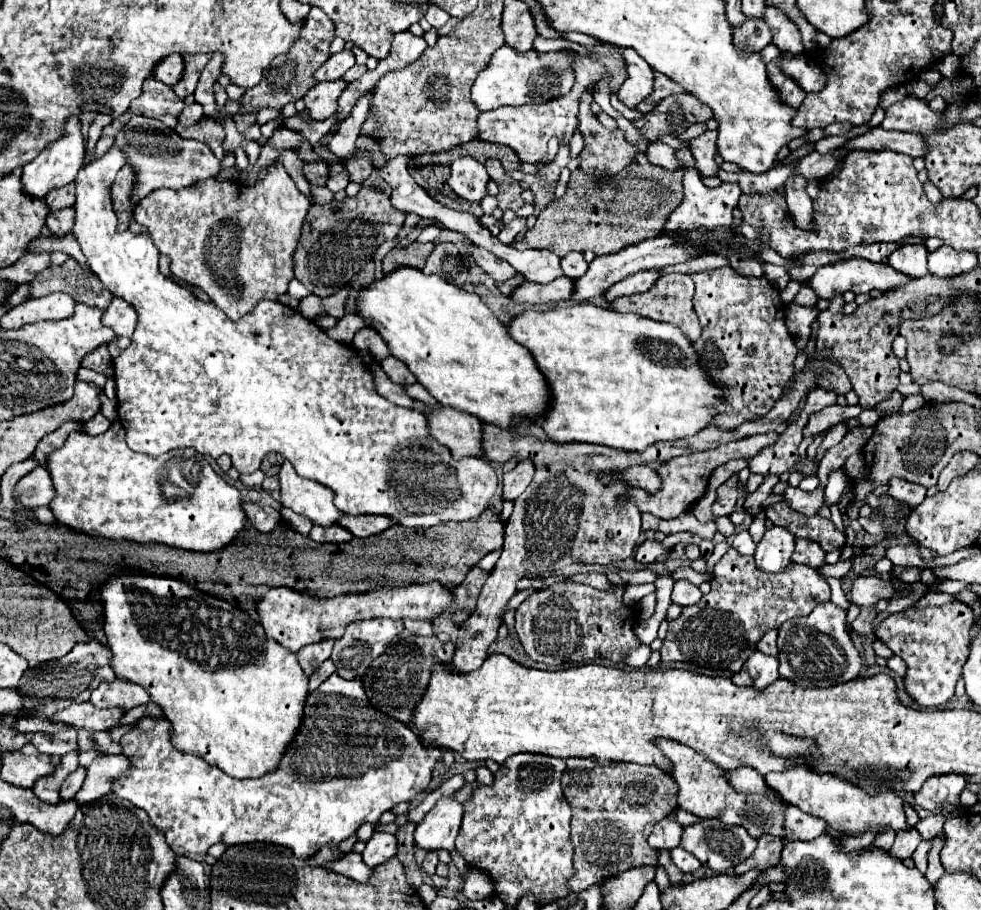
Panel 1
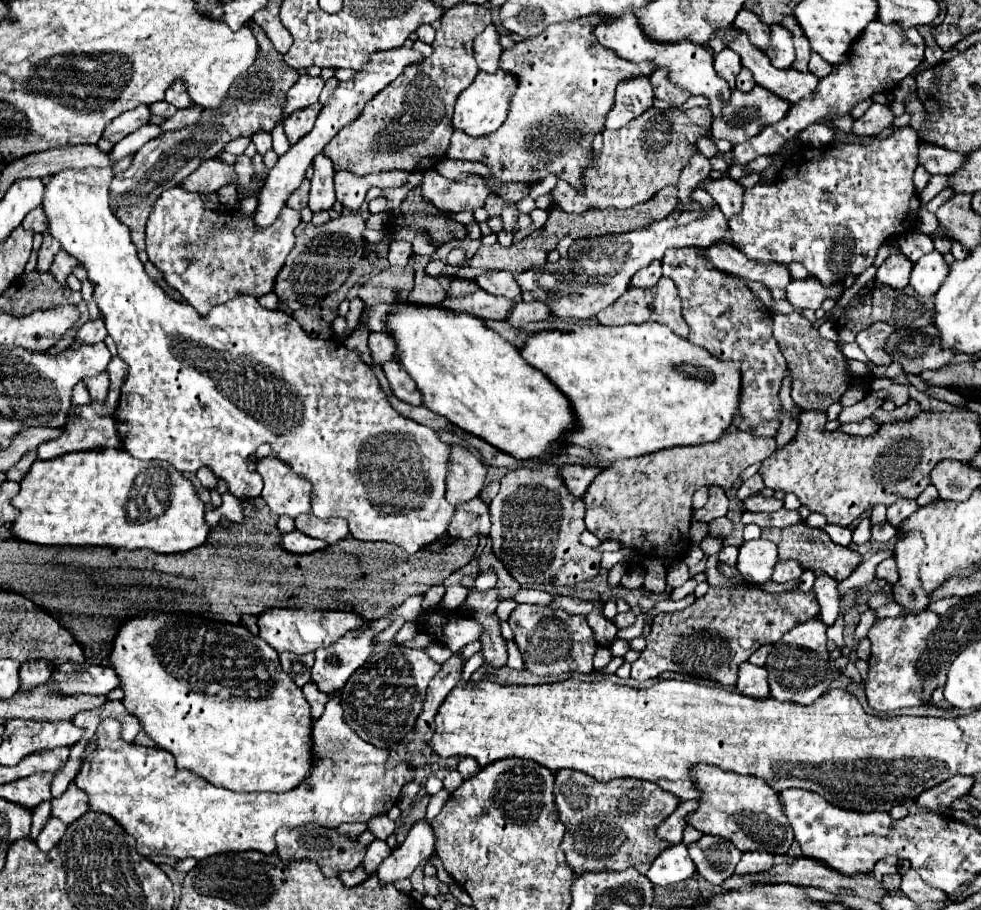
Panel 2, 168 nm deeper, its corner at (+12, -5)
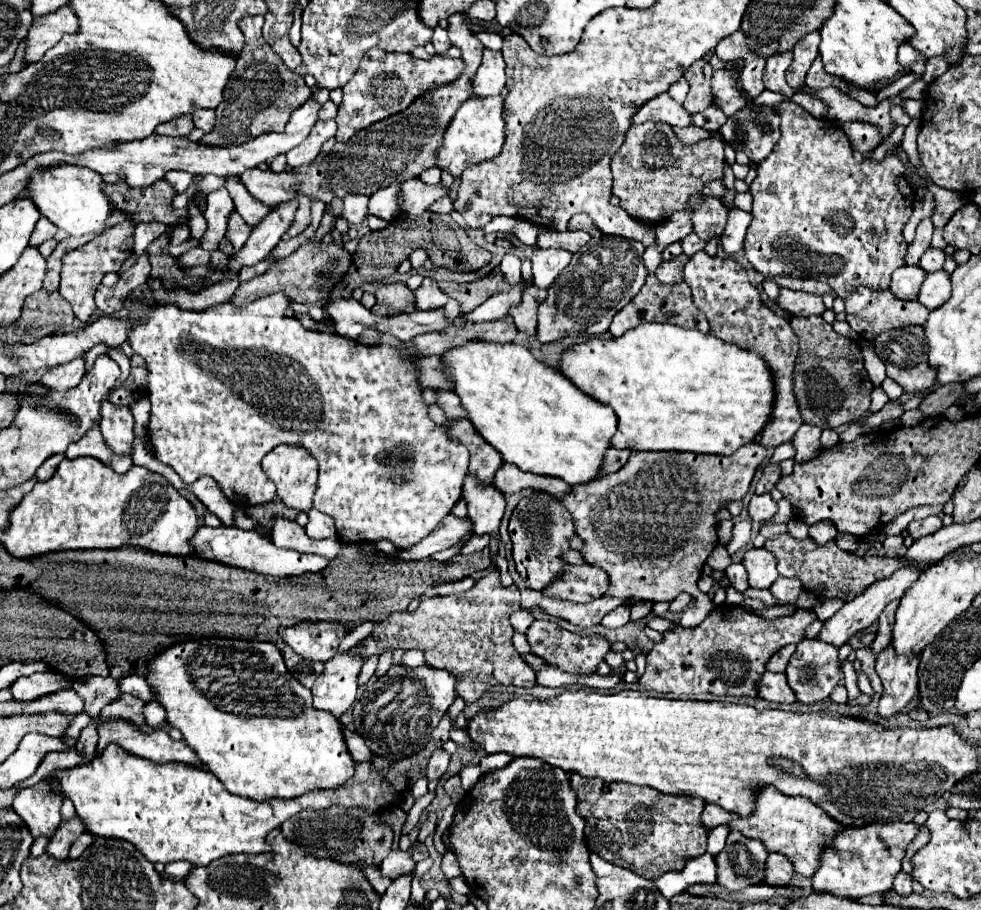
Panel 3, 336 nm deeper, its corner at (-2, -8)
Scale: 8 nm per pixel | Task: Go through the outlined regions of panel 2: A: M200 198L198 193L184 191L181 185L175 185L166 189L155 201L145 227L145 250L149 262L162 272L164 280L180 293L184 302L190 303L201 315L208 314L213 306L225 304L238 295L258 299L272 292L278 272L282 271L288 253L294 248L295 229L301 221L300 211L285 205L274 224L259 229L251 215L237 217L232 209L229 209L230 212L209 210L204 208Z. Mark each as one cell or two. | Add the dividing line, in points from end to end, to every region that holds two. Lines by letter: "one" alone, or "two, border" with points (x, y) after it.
A: one

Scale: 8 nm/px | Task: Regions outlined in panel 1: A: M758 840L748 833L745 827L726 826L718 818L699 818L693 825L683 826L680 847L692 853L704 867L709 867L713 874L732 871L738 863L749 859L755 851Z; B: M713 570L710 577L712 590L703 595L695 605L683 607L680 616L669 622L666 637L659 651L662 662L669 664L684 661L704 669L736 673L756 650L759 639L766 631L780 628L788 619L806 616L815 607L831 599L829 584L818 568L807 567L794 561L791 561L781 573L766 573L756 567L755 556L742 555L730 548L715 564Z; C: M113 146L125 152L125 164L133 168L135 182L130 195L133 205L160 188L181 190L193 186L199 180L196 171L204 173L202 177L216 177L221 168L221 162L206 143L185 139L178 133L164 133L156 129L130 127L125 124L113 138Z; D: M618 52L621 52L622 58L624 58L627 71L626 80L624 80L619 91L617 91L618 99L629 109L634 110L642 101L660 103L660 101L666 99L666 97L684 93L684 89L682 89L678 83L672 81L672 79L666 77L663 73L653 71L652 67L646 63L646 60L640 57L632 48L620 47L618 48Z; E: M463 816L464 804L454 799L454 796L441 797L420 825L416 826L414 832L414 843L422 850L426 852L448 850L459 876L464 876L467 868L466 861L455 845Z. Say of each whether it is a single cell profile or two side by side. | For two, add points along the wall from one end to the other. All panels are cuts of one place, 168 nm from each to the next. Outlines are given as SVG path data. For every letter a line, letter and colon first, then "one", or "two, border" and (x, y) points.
A: one
B: one
C: one
D: two, border (653, 71), (652, 89), (643, 100)
E: one

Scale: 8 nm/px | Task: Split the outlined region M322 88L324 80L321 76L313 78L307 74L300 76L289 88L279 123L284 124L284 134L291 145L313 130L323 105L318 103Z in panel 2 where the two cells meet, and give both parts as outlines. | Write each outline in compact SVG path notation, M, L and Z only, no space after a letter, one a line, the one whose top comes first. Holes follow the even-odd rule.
M307 74L300 76L298 82L287 92L279 123L284 123L294 112L317 104L322 88L324 88L324 80L321 76L316 78Z
M313 104L308 108L303 108L291 114L284 121L284 134L287 136L291 145L299 142L306 134L311 132L315 126L316 119L323 104Z

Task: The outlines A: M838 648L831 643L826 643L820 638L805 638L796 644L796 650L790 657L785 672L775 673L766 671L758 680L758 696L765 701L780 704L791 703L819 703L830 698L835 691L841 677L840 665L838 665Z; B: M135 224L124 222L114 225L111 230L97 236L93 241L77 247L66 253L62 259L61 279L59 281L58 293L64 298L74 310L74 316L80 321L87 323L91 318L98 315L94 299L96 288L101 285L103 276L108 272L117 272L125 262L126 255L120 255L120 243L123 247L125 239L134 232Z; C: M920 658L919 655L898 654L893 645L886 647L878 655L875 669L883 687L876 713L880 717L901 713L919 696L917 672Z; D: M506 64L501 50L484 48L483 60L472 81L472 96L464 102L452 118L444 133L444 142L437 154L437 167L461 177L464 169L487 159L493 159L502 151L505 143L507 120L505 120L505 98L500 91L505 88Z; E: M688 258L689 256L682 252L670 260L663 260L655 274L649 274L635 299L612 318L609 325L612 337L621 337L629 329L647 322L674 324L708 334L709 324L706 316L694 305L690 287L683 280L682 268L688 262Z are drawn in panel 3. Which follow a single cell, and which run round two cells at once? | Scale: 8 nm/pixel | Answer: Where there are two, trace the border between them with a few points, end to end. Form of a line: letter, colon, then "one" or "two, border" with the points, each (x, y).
A: two, border (785, 672), (787, 684), (796, 701)
B: one
C: one
D: two, border (500, 95), (486, 96), (472, 96)
E: two, border (655, 274), (662, 283), (683, 280)

